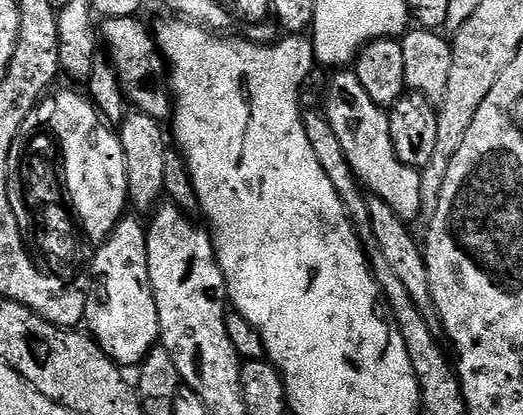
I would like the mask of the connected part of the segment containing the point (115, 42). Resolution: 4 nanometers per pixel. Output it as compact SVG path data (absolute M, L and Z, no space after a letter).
M108 17L101 23L101 39L107 42L106 54L109 62L119 74L119 84L128 104L136 111L144 111L149 117L160 121L172 114L173 107L169 102L169 75L165 70L163 53L155 42L152 28L142 23L142 18Z

